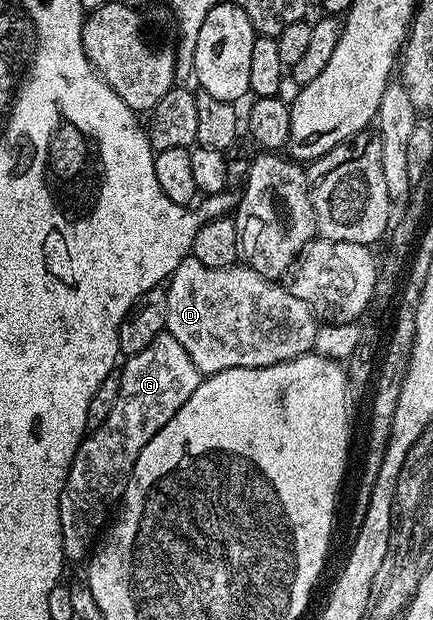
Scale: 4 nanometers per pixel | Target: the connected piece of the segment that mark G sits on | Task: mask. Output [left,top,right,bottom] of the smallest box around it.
[60,331,204,562]

